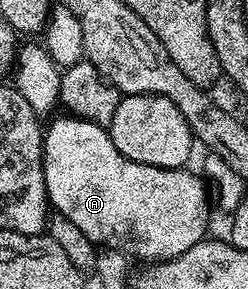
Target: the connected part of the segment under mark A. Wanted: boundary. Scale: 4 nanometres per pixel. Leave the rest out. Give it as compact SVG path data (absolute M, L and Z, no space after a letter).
M76 115L62 116L44 128L41 153L45 163L45 192L54 212L67 217L98 248L120 251L126 257L134 255L137 259L146 259L144 262L149 265L179 257L187 253L191 245L206 238L211 199L205 196L207 183L200 174L192 175L189 169L152 167L131 161L115 149L106 128Z

